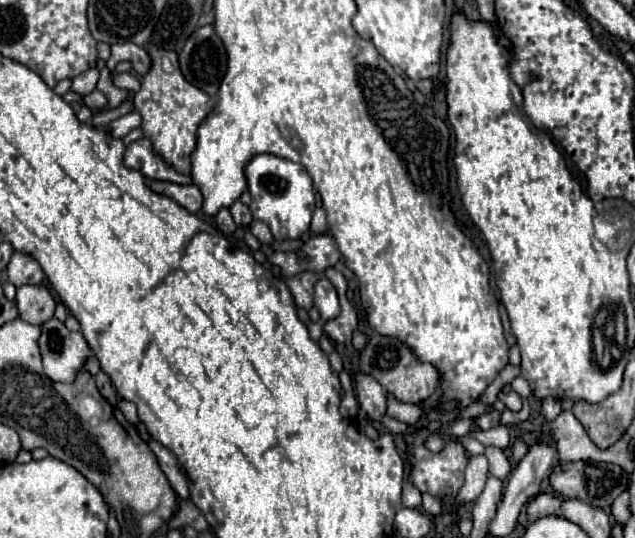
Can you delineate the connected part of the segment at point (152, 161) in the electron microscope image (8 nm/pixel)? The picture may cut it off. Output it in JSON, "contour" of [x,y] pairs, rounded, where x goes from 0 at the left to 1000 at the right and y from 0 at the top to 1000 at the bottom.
{"contour":[[[219,258],[206,270],[200,270],[194,284],[194,307],[200,314],[219,318],[225,329],[247,333],[247,336],[266,336],[279,344],[298,344],[301,329],[279,322],[266,303],[260,303],[250,288],[241,284],[241,273],[231,258]]]}

